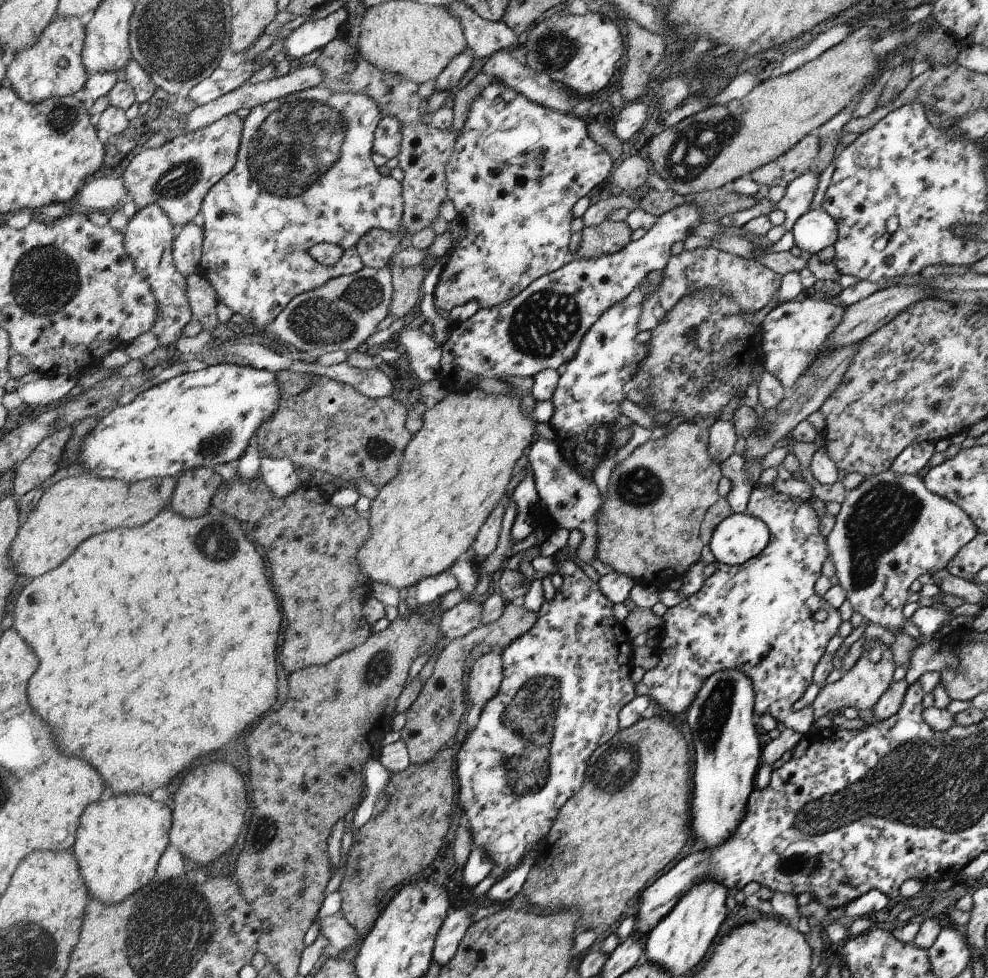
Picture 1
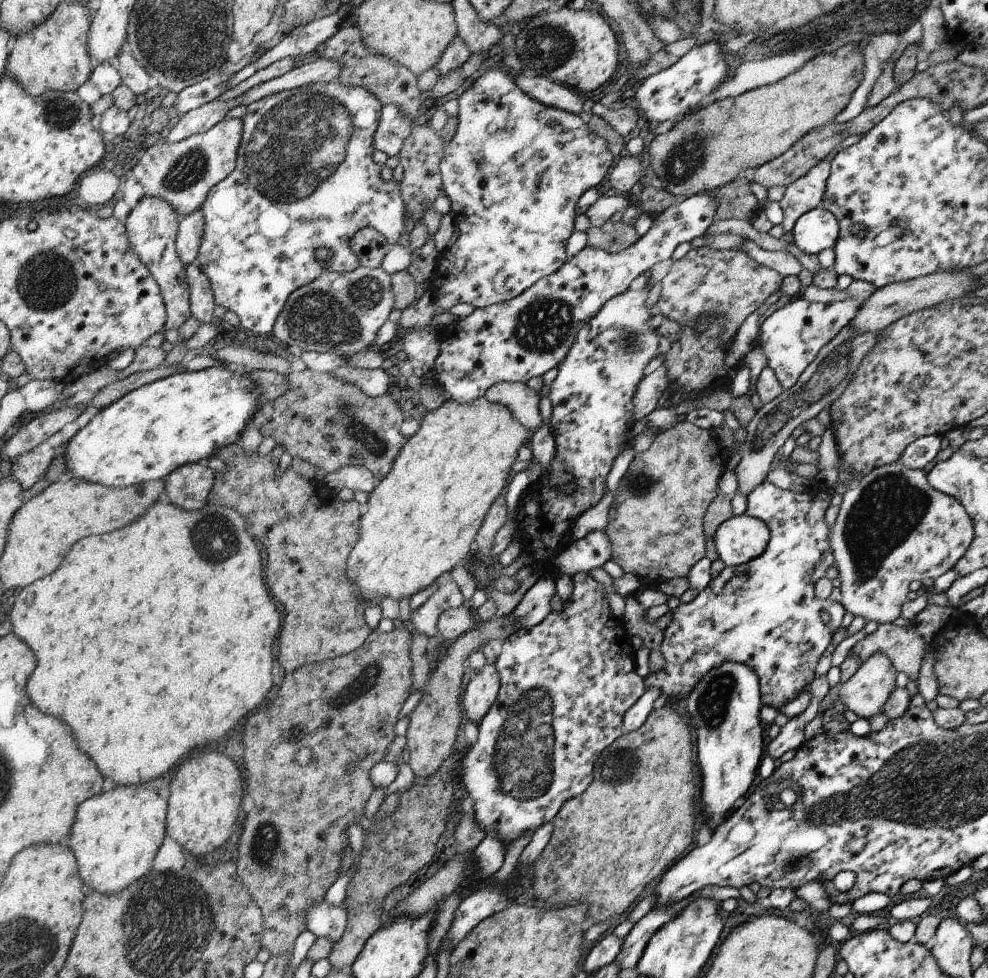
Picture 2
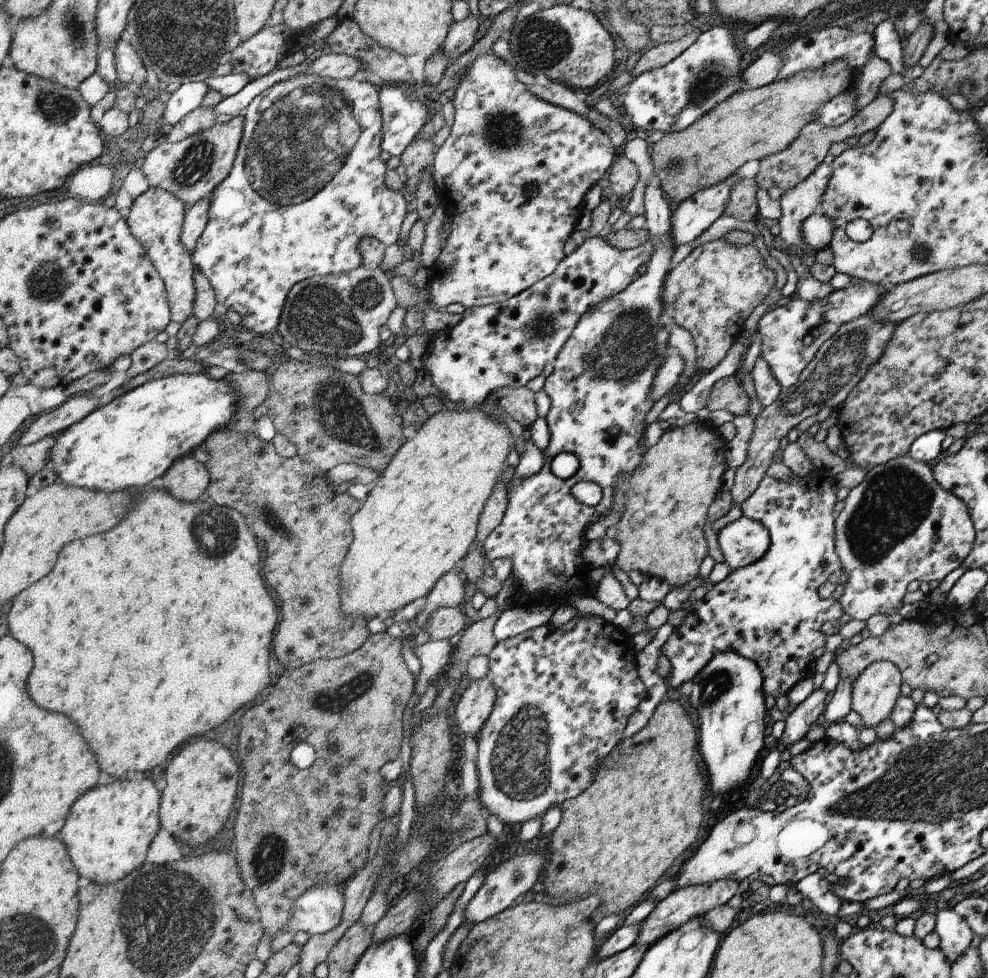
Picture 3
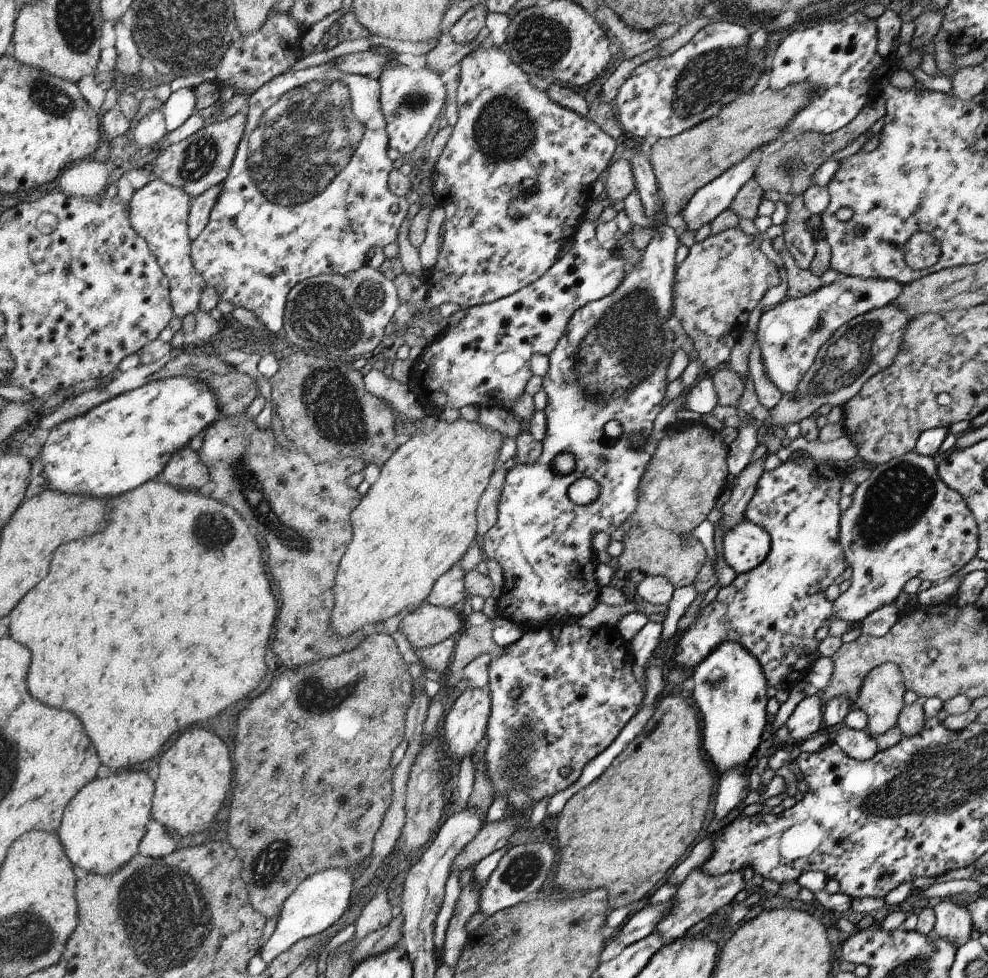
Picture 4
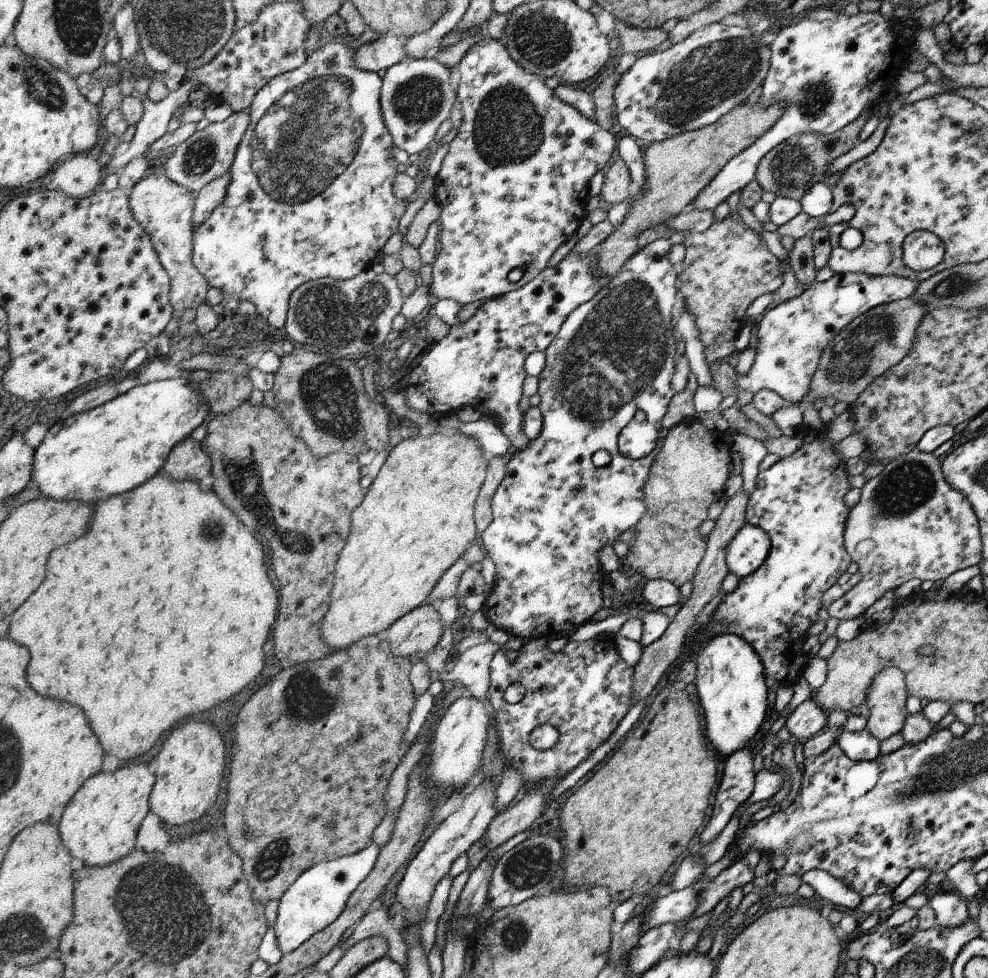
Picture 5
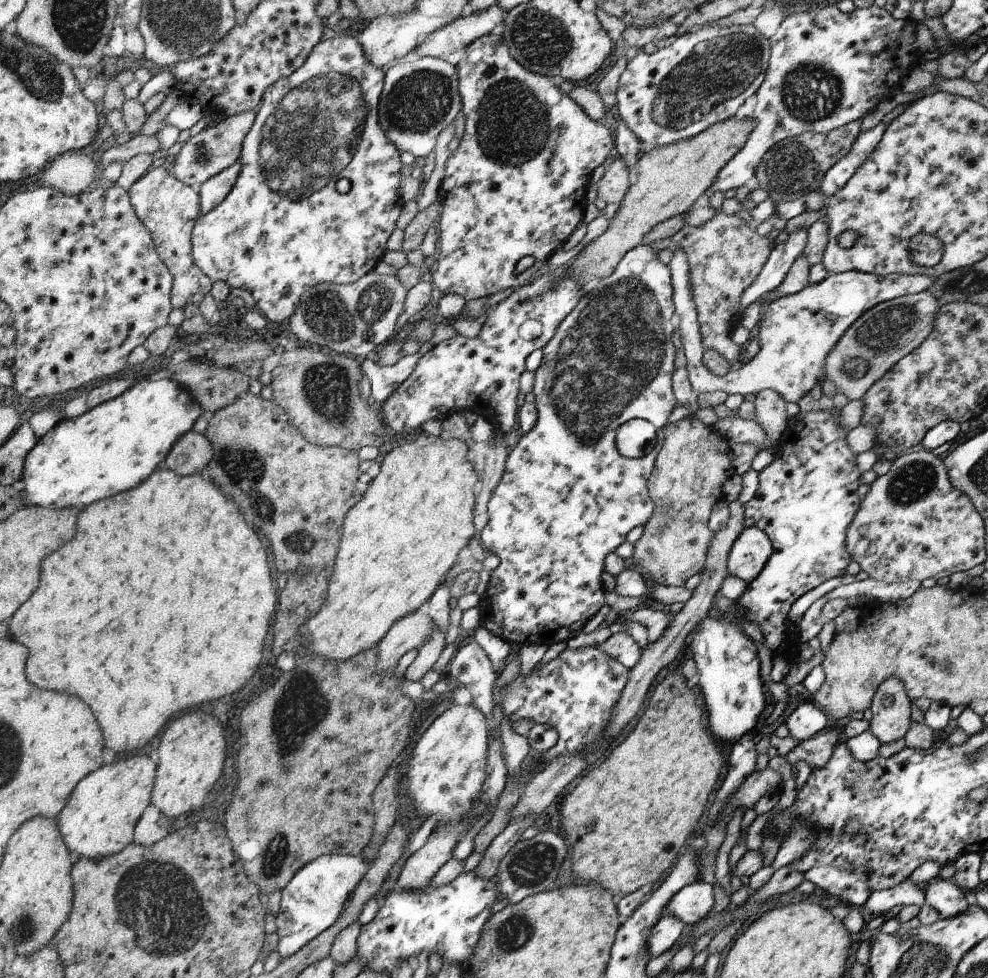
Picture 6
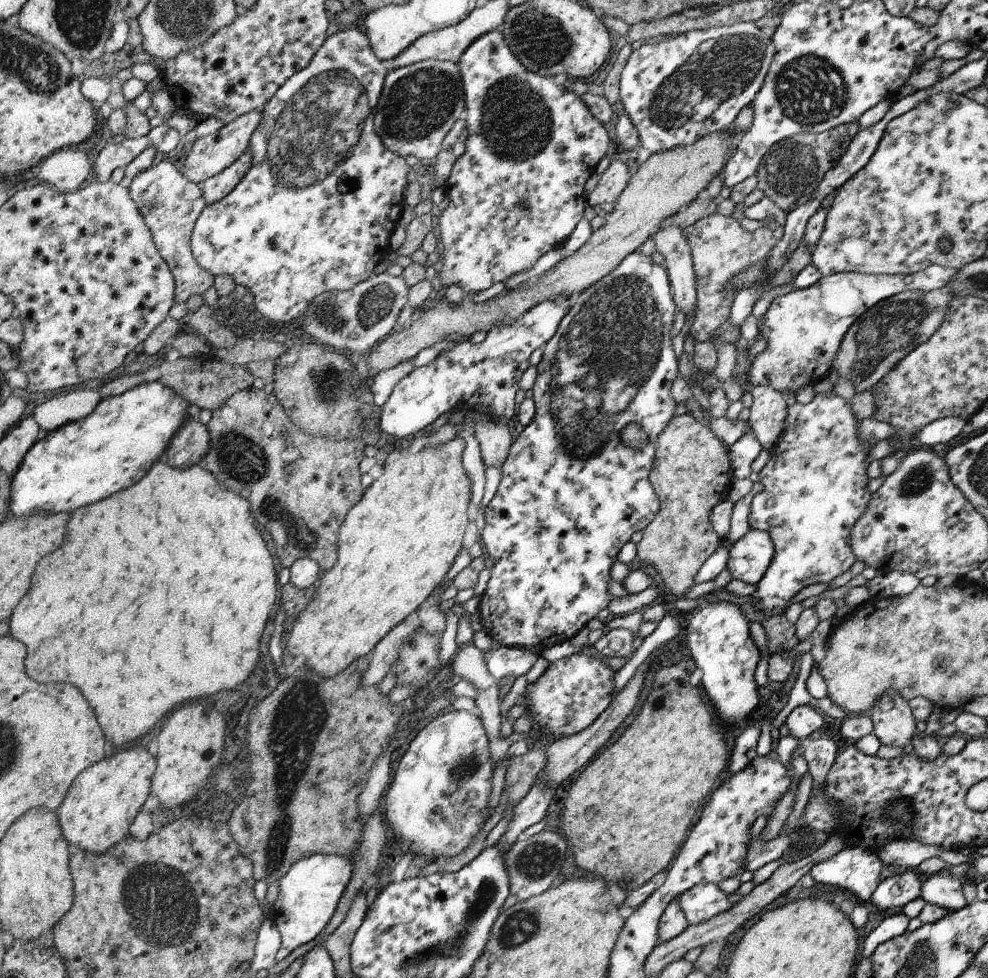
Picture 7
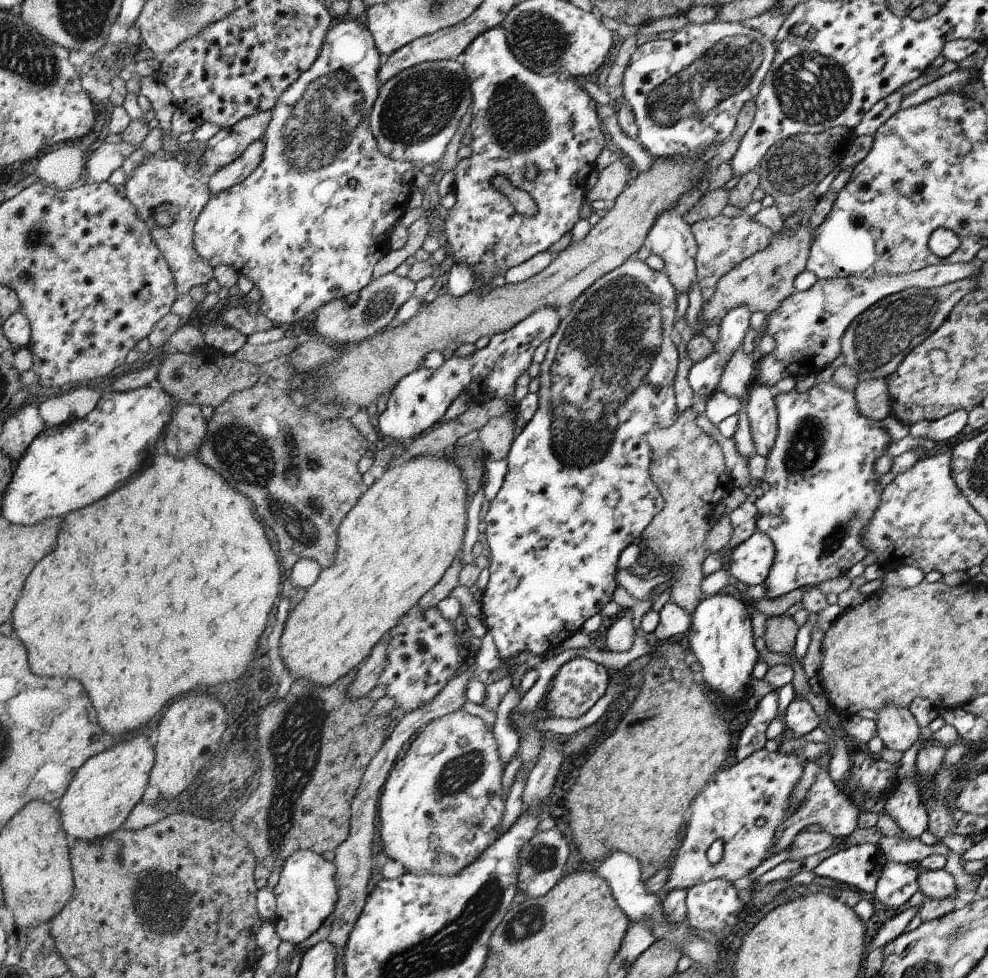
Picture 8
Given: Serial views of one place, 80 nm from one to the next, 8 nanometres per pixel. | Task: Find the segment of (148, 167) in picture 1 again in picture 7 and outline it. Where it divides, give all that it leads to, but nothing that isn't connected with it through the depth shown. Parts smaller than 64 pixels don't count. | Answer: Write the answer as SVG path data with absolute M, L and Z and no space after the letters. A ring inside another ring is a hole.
M250 111L226 123L218 131L197 138L188 154L186 154L182 174L193 183L201 184L214 175L221 173L222 170L236 162L248 150L250 137L261 123L262 117L262 111Z

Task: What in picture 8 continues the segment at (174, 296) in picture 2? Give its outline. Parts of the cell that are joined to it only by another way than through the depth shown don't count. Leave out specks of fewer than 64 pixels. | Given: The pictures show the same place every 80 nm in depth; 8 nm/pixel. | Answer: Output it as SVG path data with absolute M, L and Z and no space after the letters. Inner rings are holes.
M177 155L152 157L146 164L136 167L130 178L126 180L125 194L129 201L137 207L137 213L148 224L152 237L161 249L169 269L176 278L178 295L188 295L194 286L207 284L214 277L214 268L210 266L198 253L193 238L196 230L197 218L210 202L210 190L204 178L186 174L186 161ZM162 203L171 203L175 217L168 225L159 225L151 216L153 210Z

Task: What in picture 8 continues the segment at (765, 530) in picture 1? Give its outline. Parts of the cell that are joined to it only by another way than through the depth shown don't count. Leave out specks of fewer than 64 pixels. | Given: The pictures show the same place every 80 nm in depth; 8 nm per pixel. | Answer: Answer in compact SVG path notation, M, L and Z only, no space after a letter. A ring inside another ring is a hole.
M756 530L750 538L735 546L729 557L728 573L748 586L758 586L772 570L776 546L769 535Z

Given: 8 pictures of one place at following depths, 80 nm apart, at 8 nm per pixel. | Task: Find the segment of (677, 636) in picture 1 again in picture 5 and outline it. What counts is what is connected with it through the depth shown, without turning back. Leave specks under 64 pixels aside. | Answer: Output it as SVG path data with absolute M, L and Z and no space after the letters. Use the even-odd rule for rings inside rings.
M803 429L795 435L805 438L802 446L790 457L780 459L767 470L758 473L755 489L749 498L747 522L761 526L772 538L772 552L768 560L756 572L739 579L736 590L725 593L723 601L712 613L711 619L704 624L695 642L718 635L742 635L746 642L762 657L766 674L773 683L784 686L794 686L798 680L790 680L790 674L798 676L808 666L806 654L798 652L806 640L806 630L816 623L816 616L822 608L822 594L846 572L850 566L850 555L845 547L845 522L849 512L844 504L844 494L848 492L848 470L846 461L838 460L832 451L834 443L825 433L813 429Z

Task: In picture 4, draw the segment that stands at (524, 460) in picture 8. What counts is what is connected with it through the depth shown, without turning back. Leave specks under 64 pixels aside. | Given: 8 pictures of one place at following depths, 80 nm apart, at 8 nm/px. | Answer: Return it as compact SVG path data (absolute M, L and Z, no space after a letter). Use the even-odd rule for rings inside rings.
M664 223L655 226L653 230L652 240L648 243L648 246L645 248L640 258L635 263L631 264L625 280L618 285L618 288L614 290L613 293L610 293L600 300L589 302L585 307L578 309L577 312L573 314L573 318L569 322L568 329L566 329L565 336L561 338L560 344L558 344L557 348L549 354L550 367L548 373L543 376L542 387L542 390L547 394L549 400L543 410L547 422L547 431L546 438L541 442L543 444L542 454L540 455L538 462L531 465L517 464L515 468L506 472L503 491L499 500L498 520L496 521L496 524L480 538L485 558L487 560L496 560L498 564L501 564L504 570L503 590L501 595L496 599L499 615L524 623L525 628L528 628L528 630L541 629L542 627L551 630L551 626L554 626L557 622L562 622L563 626L564 620L576 618L576 616L580 616L580 614L586 614L596 606L596 602L598 602L598 582L596 582L596 578L594 578L594 570L596 570L596 564L598 564L599 560L592 547L592 537L594 534L598 533L608 533L610 535L611 532L614 532L614 530L620 528L620 526L624 526L630 516L636 512L640 484L648 468L648 464L650 460L652 460L654 451L657 449L657 440L653 439L653 436L651 435L652 422L654 422L654 418L658 416L658 412L660 412L660 408L662 408L660 404L662 404L664 392L666 392L666 370L668 370L668 364L670 364L672 354L674 354L674 348L672 348L674 334L668 330L668 326L664 326L664 322L656 322L656 320L668 318L668 316L670 316L670 310L672 310L674 270L676 270L676 266L674 266L674 264L676 264L676 262L674 262L674 254L676 254L676 250L678 250L680 242L678 242L676 230ZM609 420L618 420L623 428L622 434L615 439L609 438L604 433L604 424ZM632 435L640 435L643 437L642 446L634 448L631 445ZM560 452L572 454L572 456L576 458L575 469L566 476L556 475L552 470L552 461L560 454ZM584 477L596 480L601 488L600 496L596 499L596 502L593 502L592 504L578 506L568 498L568 488L570 488L570 485L573 482Z

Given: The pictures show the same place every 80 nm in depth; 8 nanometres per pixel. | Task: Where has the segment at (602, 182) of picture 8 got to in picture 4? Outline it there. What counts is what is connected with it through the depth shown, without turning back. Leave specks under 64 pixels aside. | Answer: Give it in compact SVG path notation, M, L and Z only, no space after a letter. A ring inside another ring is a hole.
M623 155L614 161L606 176L606 194L610 200L624 200L636 188L633 168L628 156Z

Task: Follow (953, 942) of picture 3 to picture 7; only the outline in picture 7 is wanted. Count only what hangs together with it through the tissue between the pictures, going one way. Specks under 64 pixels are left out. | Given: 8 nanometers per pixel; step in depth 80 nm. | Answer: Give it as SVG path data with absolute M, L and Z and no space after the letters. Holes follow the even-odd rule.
M946 870L925 876L922 879L921 897L930 904L948 909L960 910L967 905L963 895L962 880L958 880Z

